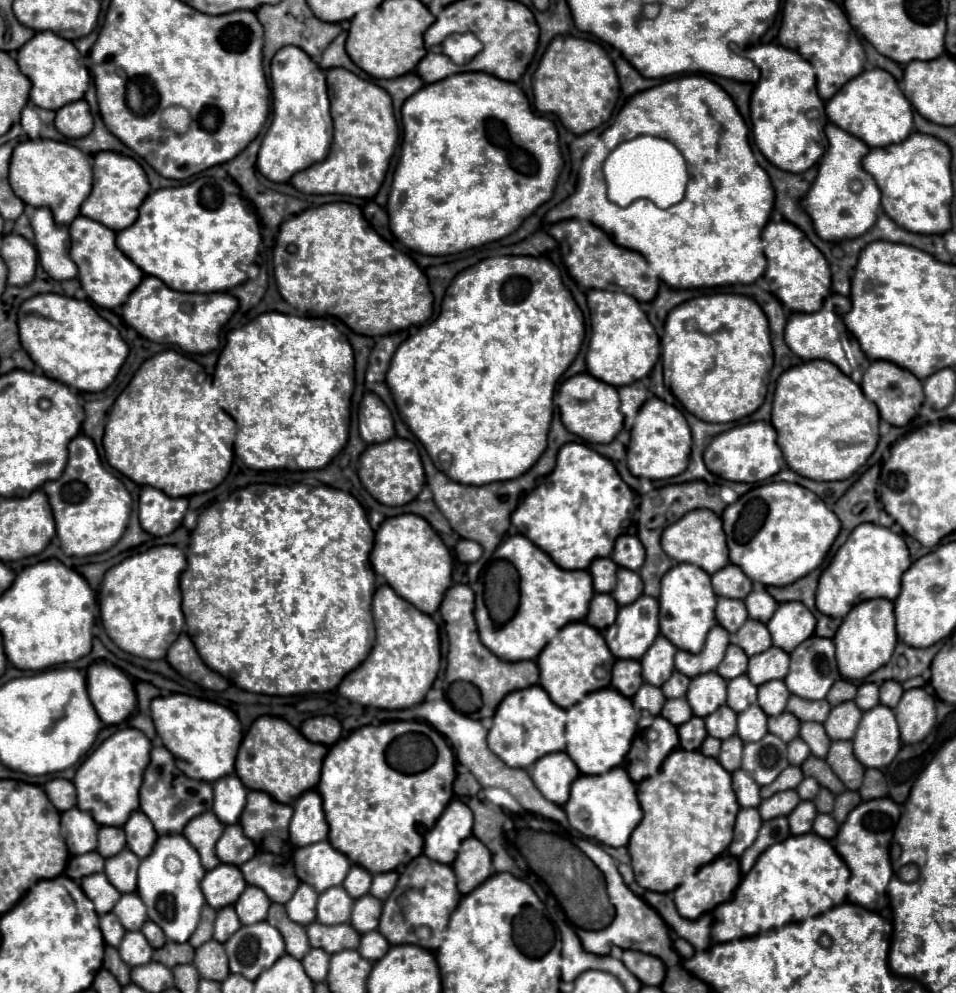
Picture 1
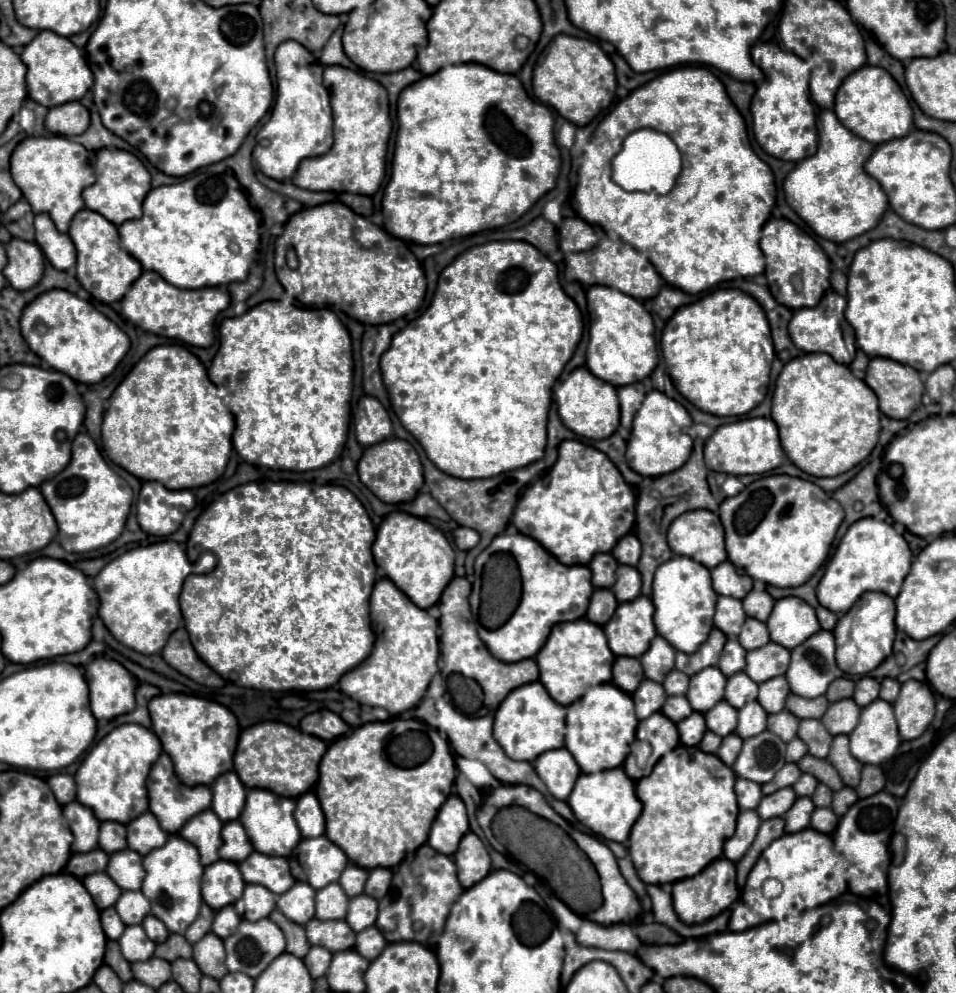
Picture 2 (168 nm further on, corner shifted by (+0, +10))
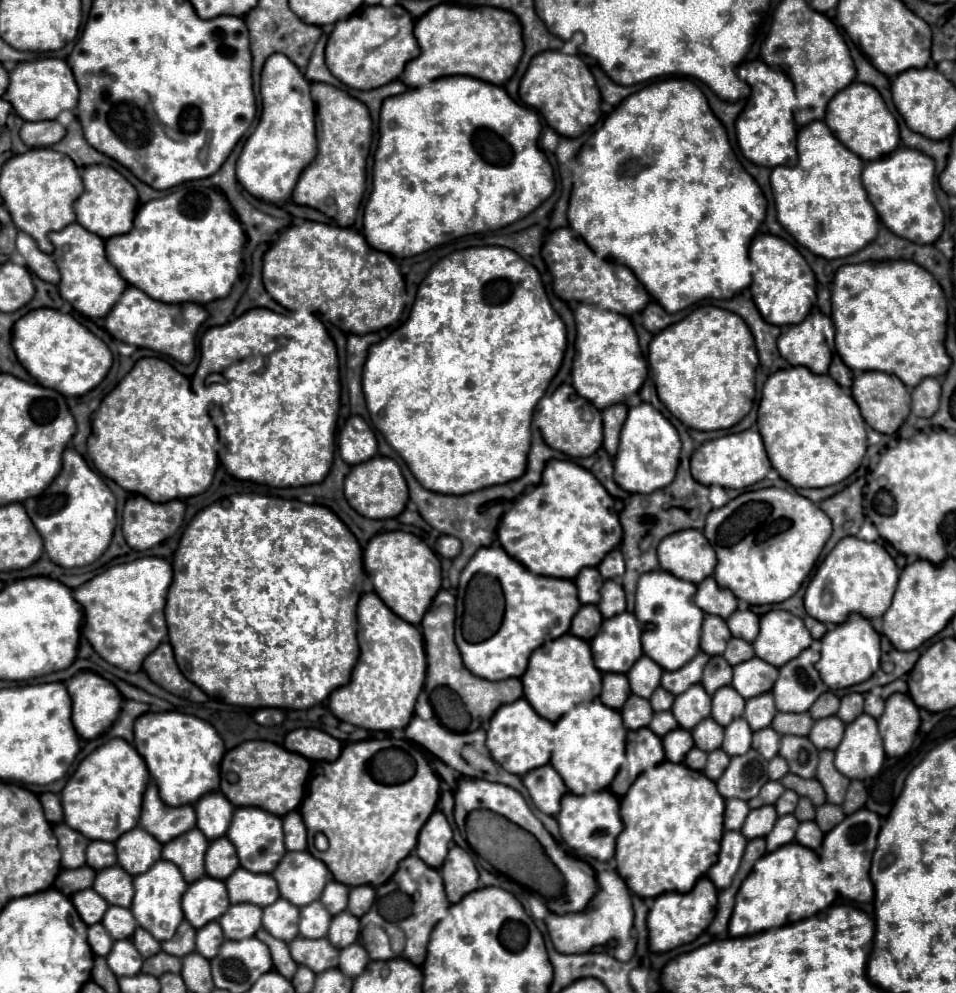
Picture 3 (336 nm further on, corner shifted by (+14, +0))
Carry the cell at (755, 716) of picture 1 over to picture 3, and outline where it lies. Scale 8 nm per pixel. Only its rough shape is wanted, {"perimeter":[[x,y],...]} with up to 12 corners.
{"perimeter":[[745,719],[725,727],[721,749],[745,755],[751,749],[751,729]]}

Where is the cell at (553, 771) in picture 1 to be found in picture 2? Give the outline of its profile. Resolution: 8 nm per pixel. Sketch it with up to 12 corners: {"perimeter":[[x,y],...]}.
{"perimeter":[[567,749],[541,753],[533,767],[549,793],[567,799],[581,769]]}

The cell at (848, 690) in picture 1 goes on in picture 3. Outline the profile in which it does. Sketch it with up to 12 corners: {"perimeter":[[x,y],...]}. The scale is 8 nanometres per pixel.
{"perimeter":[[831,691],[809,709],[813,719],[831,717],[839,711],[839,697]]}

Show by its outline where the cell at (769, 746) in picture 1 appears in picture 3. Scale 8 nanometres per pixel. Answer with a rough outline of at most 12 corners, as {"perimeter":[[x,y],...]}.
{"perimeter":[[755,749],[731,757],[717,781],[725,799],[749,801],[767,781]]}

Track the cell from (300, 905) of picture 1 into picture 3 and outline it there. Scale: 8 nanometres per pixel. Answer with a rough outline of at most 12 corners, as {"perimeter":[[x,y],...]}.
{"perimeter":[[285,899],[263,909],[263,927],[289,943],[299,935],[299,909]]}

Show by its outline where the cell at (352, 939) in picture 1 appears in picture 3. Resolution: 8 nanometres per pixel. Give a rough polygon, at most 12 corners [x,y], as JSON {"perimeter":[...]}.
{"perimeter":[[327,939],[289,943],[297,965],[323,973],[337,967],[339,949]]}

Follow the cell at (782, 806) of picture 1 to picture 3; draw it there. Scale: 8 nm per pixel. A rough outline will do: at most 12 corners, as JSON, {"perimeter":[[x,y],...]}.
{"perimeter":[[759,807],[747,815],[745,839],[765,837],[777,821],[775,807]]}

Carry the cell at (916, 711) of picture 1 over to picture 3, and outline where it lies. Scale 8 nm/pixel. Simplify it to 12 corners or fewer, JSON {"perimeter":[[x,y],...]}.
{"perimeter":[[893,693],[879,717],[889,757],[905,755],[919,729],[919,709]]}

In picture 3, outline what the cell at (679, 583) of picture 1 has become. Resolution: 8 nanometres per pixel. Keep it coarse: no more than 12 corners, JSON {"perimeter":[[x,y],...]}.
{"perimeter":[[663,569],[639,579],[643,653],[665,671],[699,653],[697,587]]}

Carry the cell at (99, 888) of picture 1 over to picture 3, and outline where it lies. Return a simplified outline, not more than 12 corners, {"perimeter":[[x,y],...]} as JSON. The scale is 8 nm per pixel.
{"perimeter":[[93,889],[71,897],[87,925],[99,923],[107,911],[105,899]]}

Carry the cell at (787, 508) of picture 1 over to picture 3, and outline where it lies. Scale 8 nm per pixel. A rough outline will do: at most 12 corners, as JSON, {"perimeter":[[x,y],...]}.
{"perimeter":[[787,489],[707,515],[713,575],[749,605],[793,597],[831,519]]}

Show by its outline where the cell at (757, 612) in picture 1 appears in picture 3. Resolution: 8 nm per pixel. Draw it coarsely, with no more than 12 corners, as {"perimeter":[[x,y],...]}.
{"perimeter":[[735,611],[727,619],[733,637],[753,643],[759,617],[753,611]]}

